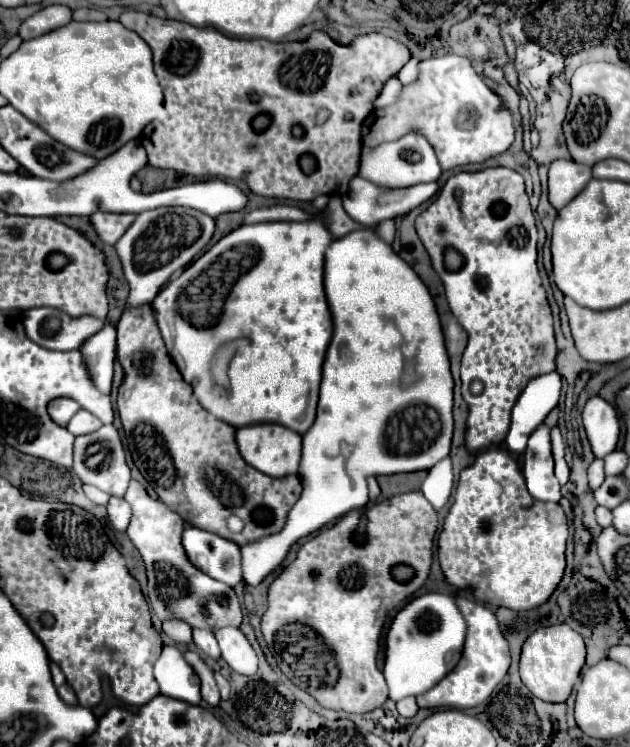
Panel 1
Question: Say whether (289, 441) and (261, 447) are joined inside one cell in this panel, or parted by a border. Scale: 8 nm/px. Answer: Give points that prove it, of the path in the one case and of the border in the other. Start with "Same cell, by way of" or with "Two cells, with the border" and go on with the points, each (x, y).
Same cell, by way of (275, 439)

